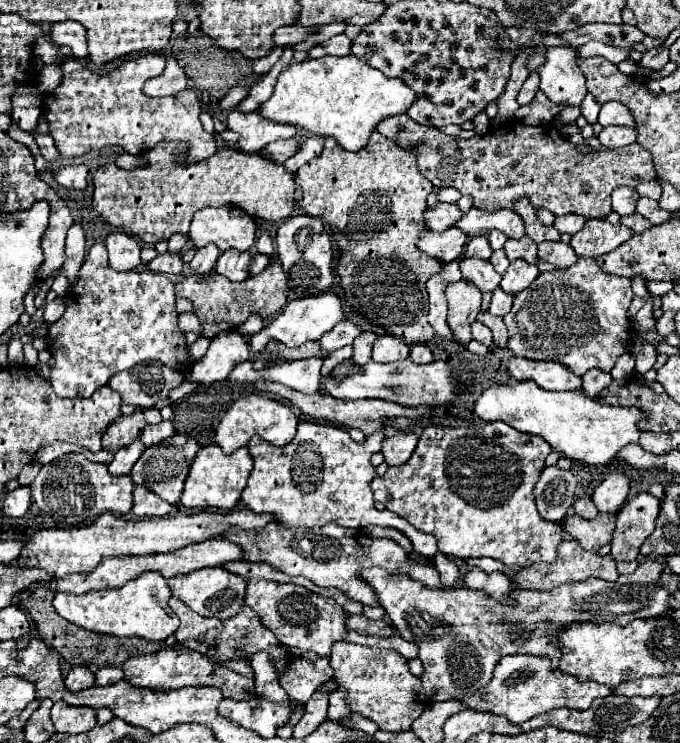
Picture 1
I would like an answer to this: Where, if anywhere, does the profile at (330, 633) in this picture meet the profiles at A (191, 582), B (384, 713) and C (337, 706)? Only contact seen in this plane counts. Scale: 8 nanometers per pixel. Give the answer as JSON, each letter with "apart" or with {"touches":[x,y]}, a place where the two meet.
{"A":{"touches":[245,593]},"B":{"touches":[334,643]},"C":"apart"}

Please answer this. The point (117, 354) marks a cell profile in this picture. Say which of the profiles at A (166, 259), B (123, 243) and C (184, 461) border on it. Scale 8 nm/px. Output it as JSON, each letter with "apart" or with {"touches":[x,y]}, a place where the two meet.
{"A":{"touches":[155,271]},"B":{"touches":[110,264]},"C":"apart"}

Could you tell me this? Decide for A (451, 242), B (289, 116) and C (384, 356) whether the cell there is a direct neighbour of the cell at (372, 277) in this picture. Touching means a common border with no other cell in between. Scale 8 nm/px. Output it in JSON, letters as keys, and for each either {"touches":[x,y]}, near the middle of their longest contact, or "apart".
{"A":{"touches":[426,252]},"B":{"touches":[350,150]},"C":{"touches":[400,338]}}

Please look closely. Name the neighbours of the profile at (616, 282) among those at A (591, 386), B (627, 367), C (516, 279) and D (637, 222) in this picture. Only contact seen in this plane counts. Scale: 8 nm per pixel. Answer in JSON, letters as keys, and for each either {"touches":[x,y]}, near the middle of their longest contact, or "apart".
{"A":{"touches":[597,368]},"B":{"touches":[616,359]},"C":{"touches":[529,285]},"D":"apart"}

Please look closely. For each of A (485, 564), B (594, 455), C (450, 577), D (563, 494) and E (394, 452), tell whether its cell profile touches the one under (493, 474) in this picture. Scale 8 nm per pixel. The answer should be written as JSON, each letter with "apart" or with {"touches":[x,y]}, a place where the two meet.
{"A":{"touches":[488,556]},"B":{"touches":[523,432]},"C":{"touches":[443,553]},"D":{"touches":[535,501]},"E":{"touches":[410,456]}}

